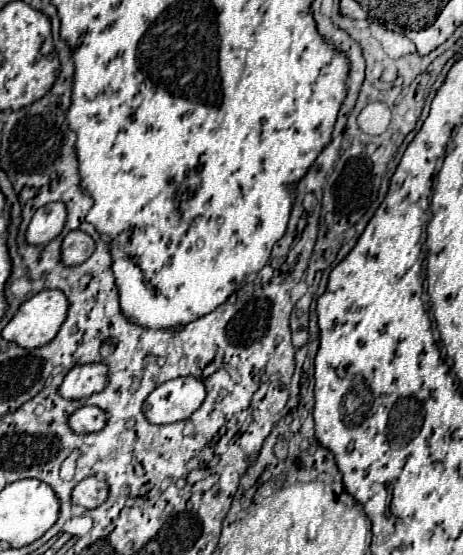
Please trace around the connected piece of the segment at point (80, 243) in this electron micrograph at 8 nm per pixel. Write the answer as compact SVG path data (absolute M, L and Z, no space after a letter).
M80 230L66 234L60 246L60 256L66 266L76 266L86 262L90 258L90 252L94 252L94 240L90 240L90 236Z

